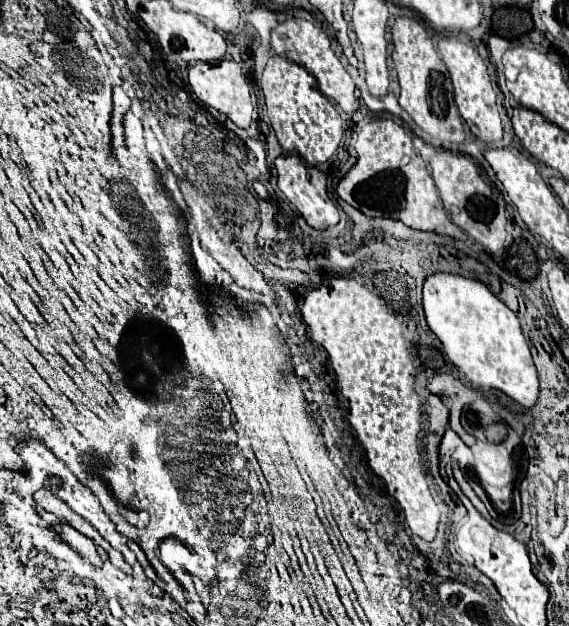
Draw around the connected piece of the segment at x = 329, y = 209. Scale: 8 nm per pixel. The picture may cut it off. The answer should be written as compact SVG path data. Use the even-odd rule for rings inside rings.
M280 155L276 159L276 171L278 171L278 187L286 195L286 199L296 205L296 209L302 213L306 223L314 229L326 229L330 225L338 223L338 211L334 203L326 195L326 179L316 169L306 165L298 155Z

